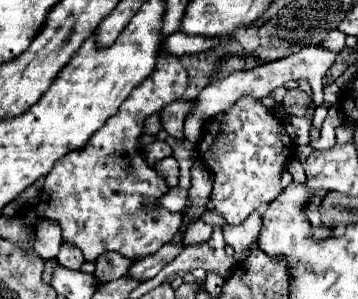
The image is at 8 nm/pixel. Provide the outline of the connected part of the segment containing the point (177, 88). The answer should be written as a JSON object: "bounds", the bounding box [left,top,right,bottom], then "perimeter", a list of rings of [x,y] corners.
{"bounds":[16,54,188,262],"perimeter":[[[158,54],[156,66],[148,78],[140,86],[134,88],[134,92],[122,102],[120,110],[116,116],[108,120],[100,132],[92,136],[92,140],[78,152],[70,152],[68,156],[60,158],[60,164],[52,168],[52,172],[44,178],[44,188],[40,192],[38,204],[30,208],[22,208],[16,216],[28,224],[36,226],[40,220],[54,220],[62,228],[62,242],[74,244],[84,252],[86,262],[96,262],[98,256],[104,252],[118,252],[128,260],[140,260],[150,254],[156,254],[166,242],[172,240],[172,236],[178,232],[182,224],[182,214],[180,212],[168,212],[166,208],[158,206],[158,200],[170,190],[164,176],[160,176],[154,168],[154,164],[148,164],[144,154],[138,150],[138,138],[142,136],[144,120],[150,114],[160,112],[166,104],[180,100],[184,90],[188,86],[188,76],[186,70],[182,68],[180,60],[176,56],[168,54]]]}

